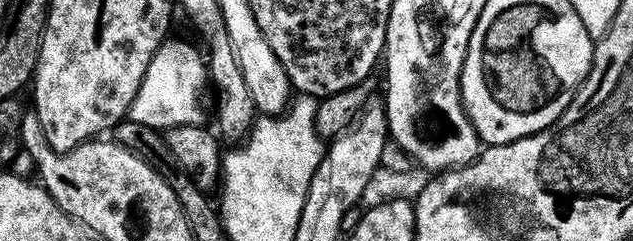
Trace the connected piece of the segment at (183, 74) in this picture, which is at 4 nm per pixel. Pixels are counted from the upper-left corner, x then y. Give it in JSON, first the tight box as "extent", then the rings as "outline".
{"extent":[128,37,209,131],"outline":[[[175,37],[166,38],[148,64],[147,74],[129,108],[128,120],[162,131],[188,124],[192,118],[191,111],[198,107],[201,93],[209,81],[208,70],[202,57],[202,52],[200,55],[189,42]]]}

